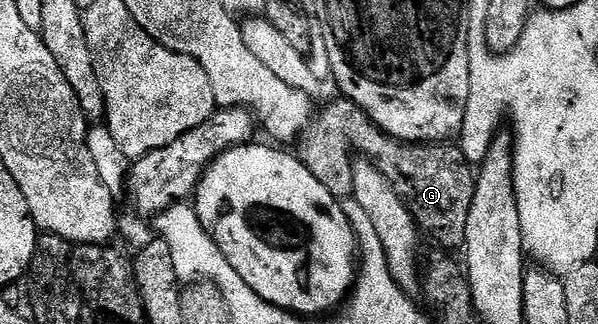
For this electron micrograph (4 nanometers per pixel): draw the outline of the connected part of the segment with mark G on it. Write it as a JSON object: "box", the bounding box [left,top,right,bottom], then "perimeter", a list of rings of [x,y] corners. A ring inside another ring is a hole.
{"box":[295,97,477,248],"perimeter":[[[337,97],[322,115],[320,112],[314,118],[308,129],[301,132],[295,143],[295,154],[313,174],[315,181],[319,181],[319,185],[323,185],[323,189],[330,191],[338,201],[348,199],[353,194],[349,143],[358,151],[358,156],[368,159],[375,165],[375,169],[379,169],[379,173],[383,173],[383,177],[387,177],[387,181],[391,181],[395,193],[399,193],[413,214],[418,228],[441,246],[438,248],[464,248],[467,217],[471,214],[477,176],[474,164],[467,161],[460,146],[449,141],[404,143],[376,127],[359,105],[350,99]]]}

